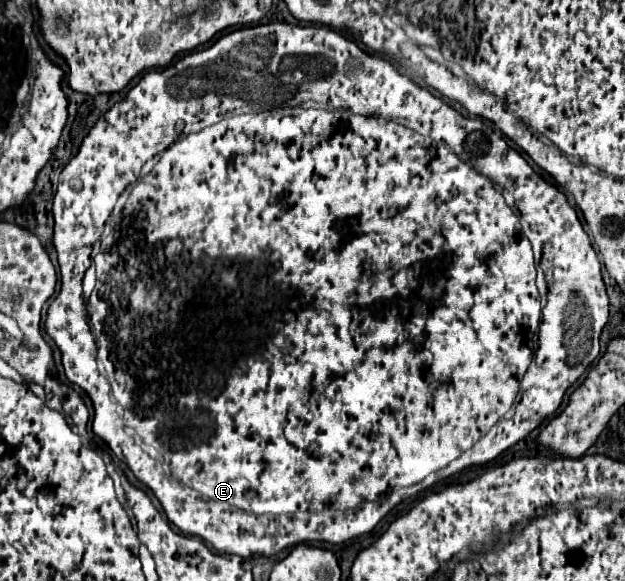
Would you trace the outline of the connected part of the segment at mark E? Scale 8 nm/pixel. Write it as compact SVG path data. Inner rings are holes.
M270 23L270 25L252 25L252 27L242 27L242 29L234 29L234 31L230 31L230 33L226 33L226 35L222 35L222 37L218 37L218 39L216 39L216 41L214 41L214 43L212 43L212 45L210 45L210 47L208 47L208 49L200 49L200 51L192 51L192 53L186 53L186 55L184 55L184 57L180 57L180 59L178 59L178 61L176 61L176 63L174 63L174 65L170 65L170 67L164 67L164 69L160 69L160 71L150 71L150 73L146 73L146 75L144 75L144 77L142 77L142 79L140 79L140 83L138 83L138 85L136 85L136 87L134 87L134 89L130 89L130 93L128 93L128 95L126 95L126 97L124 97L124 99L122 99L122 101L120 101L120 103L116 103L116 105L114 105L114 107L112 107L112 109L110 109L110 111L106 111L106 113L104 113L104 115L102 115L102 117L100 117L100 119L98 119L98 121L96 121L96 125L94 125L94 127L92 127L92 129L90 129L90 133L88 133L88 135L86 135L86 137L84 137L84 141L82 141L82 145L80 145L80 151L78 151L78 155L76 155L76 157L74 157L74 159L72 159L72 161L70 161L70 163L68 163L68 165L66 165L66 167L64 167L64 171L62 171L62 175L60 175L60 183L58 183L58 191L56 191L56 195L54 195L54 207L52 207L52 215L54 215L54 221L56 221L56 225L54 225L54 247L56 247L56 253L58 253L58 265L60 265L60 275L62 275L62 285L60 285L60 293L58 293L58 295L56 295L56 299L54 299L54 301L52 301L52 305L50 305L50 309L48 309L48 315L46 315L46 323L44 323L44 325L46 325L46 333L48 333L48 335L50 335L50 337L52 337L52 341L54 341L54 343L56 343L56 345L58 345L58 349L60 349L60 353L62 353L62 365L64 365L64 373L66 373L66 377L68 377L68 381L72 381L72 383L74 383L74 385L78 385L78 387L80 387L80 389L84 389L84 391L86 391L86 393L88 393L88 397L90 397L90 399L92 399L92 403L94 403L94 421L92 421L92 431L94 431L94 433L96 433L96 435L98 435L98 437L102 437L102 439L104 439L104 441L106 441L106 443L108 443L108 447L110 447L110 449L112 449L112 451L114 451L114 455L116 455L116 457L118 457L118 459L120 459L120 461L124 461L124 463L126 463L126 465L128 465L128 467L130 467L130 469L132 469L132 473L134 473L134 475L136 475L136 479L138 479L138 481L142 481L142 483L144 483L144 485L146 485L146 487L150 487L150 489L152 489L152 491L154 491L154 495L156 495L156 499L158 499L158 501L160 501L160 505L162 505L162 509L164 509L164 513L166 513L166 515L168 515L168 519L170 519L170 521L172 521L172 523L174 523L174 525L176 525L176 527L178 527L178 529L180 529L180 531L182 531L182 533L190 533L190 535L200 535L200 537L202 537L202 539L204 539L204 541L208 541L208 543L212 543L212 547L214 547L214 549L216 549L216 551L224 551L224 553L230 553L230 555L240 555L240 557L252 557L252 555L274 555L274 553L278 553L278 551L282 551L282 549L284 549L284 547L294 547L294 545L300 545L300 543L308 543L308 541L328 541L328 543L342 543L342 541L346 541L346 539L352 539L352 537L358 537L358 535L362 535L362 533L368 533L368 531L372 531L372 529L374 529L374 527L376 527L376 525L378 525L378 523L379 523L379 521L380 521L380 519L382 519L382 517L384 517L384 515L386 515L386 513L388 513L388 511L392 511L392 509L394 509L394 507L396 507L396 506L397 506L397 505L398 505L398 504L399 504L399 503L400 503L400 502L402 502L402 501L403 501L403 500L404 500L404 499L406 499L406 498L408 498L408 497L409 497L409 496L411 496L411 495L416 495L416 492L418 492L418 493L419 493L419 492L420 492L420 491L422 491L422 490L423 490L423 489L428 489L428 488L429 488L429 487L431 487L431 486L433 486L433 485L434 485L434 484L435 484L435 483L437 483L437 482L438 482L438 480L439 480L439 481L441 481L441 480L443 480L443 479L445 479L445 478L447 478L447 477L449 477L449 476L451 476L451 475L453 475L453 474L455 474L455 473L457 473L457 472L461 472L461 471L462 471L462 470L464 470L464 469L465 469L465 468L467 468L467 467L470 467L470 466L472 466L472 465L482 465L482 464L486 464L486 463L488 463L488 461L492 461L492 460L493 460L493 459L495 459L495 458L496 458L496 457L497 457L497 456L498 456L498 455L499 455L499 454L501 454L501 453L502 453L502 452L504 452L504 451L505 451L505 450L507 450L507 449L508 449L508 448L509 448L509 447L511 447L511 446L513 446L513 445L515 445L515 444L516 444L516 443L517 443L517 442L519 442L519 441L520 441L520 439L524 439L524 437L526 437L526 435L528 435L528 433L530 433L530 431L534 431L534 429L536 429L536 427L538 427L538 425L540 425L540 423L542 423L542 421L544 421L544 419L546 419L546 417L550 417L550 415L552 415L552 413L554 413L554 411L556 411L556 409L558 409L558 407L560 407L560 403L562 403L562 397L564 397L564 393L566 393L566 391L568 391L568 387L572 387L572 385L574 385L574 383L576 383L576 379L578 379L578 377L580 377L580 375L582 375L582 373L584 373L584 371L586 371L586 367L588 367L588 365L590 365L590 363L592 363L592 361L594 361L594 359L596 359L596 357L598 357L598 355L600 355L600 333L602 333L602 329L604 329L604 325L606 325L606 321L608 321L608 318L609 318L609 297L608 297L608 295L606 295L606 287L604 287L604 281L602 281L602 275L600 275L600 261L598 261L598 257L596 257L596 253L594 253L594 249L592 249L592 243L590 243L590 237L588 237L588 235L586 235L586 231L584 231L584 229L582 229L582 223L580 223L580 219L578 219L578 215L576 215L576 211L574 211L574 209L572 209L572 207L570 207L570 205L568 205L568 201L566 201L566 197L564 197L564 193L562 193L562 191L558 191L558 189L556 189L556 187L554 187L554 185L550 185L550 183L548 183L548 181L544 181L544 179L542 179L542 175L538 175L538 173L536 173L536 171L534 171L534 169L532 169L532 167L530 167L530 165L528 165L528 163L526 163L526 159L522 159L522 157L520 157L520 153L518 153L518 151L514 151L514 149L512 149L512 147L508 147L508 143L506 143L506 141L504 141L504 137L502 137L502 135L500 135L500 133L496 133L496 131L494 131L494 127L492 127L492 125L490 125L490 123L488 123L488 121L482 121L482 119L468 119L468 117L462 117L462 115L460 115L460 113L458 113L458 111L454 111L454 109L452 109L452 107L448 107L448 105L446 105L446 103L444 103L444 101L442 101L442 99L438 99L438 97L434 97L434 95L432 95L432 93L430 93L430 91L428 91L428 89L422 89L422 87L418 87L418 85L416 85L416 83L414 83L414 81L410 81L410 79L408 79L408 77L404 77L404 75L400 75L400 73L398 73L398 71L396 71L396 69L394 69L394 67L392 67L392 65L390 65L390 63L388 63L388 61L384 61L384 59L378 59L378 57L374 57L374 55L368 55L368 53L366 53L366 51L363 51L363 50L362 50L362 49L360 49L360 48L359 48L359 47L358 47L358 45L356 45L356 43L354 43L354 41L348 41L348 39L346 39L346 37L342 37L342 35L338 35L338 33L336 33L336 31L332 31L332 29L326 29L326 27L300 27L300 25L288 25L288 23ZM124 192L127 192L127 193L129 193L129 195L128 195L128 197L126 197L126 203L124 203L124 207L122 207L122 211L118 211L118 213L116 213L116 211L114 211L114 213L112 213L112 209L114 209L114 205L116 205L116 199L118 199L118 197L120 197L120 195L122 195L122 193L124 193ZM502 195L503 195L503 196L504 196L504 197L511 197L511 201L510 201L510 202L512 202L512 203L514 203L514 207L515 207L515 210L516 210L516 211L517 211L517 213L518 213L518 214L519 214L519 219L520 219L520 221L518 221L518 217L517 217L517 215L516 215L516 214L515 214L515 213L514 213L514 211L513 211L513 210L512 210L512 209L510 209L510 207L508 207L508 205L506 205L506 201L504 201L504 197L503 197L503 196L502 196ZM108 213L112 213L112 215L110 215L110 217L112 217L112 223L110 223L110 225L112 225L112 229L110 229L110 235L108 235L108 237L106 237L106 239L102 239L102 243L100 243L100 251L98 251L98 253L96 253L96 255L94 255L94 265L96 265L96 269L98 269L98 281L96 281L96 287L94 287L94 291L92 291L92 297L90 297L90 301L87 301L87 300L85 300L85 298L84 298L84 295L82 295L82 279L84 279L84 273L86 273L86 269L88 269L88 267L90 267L90 265L88 265L88 257L90 257L90 253L92 253L92 245L94 245L94 241L96 241L96 239L100 239L100 229L102 229L102 225L104 225L104 223L106 223L106 219L108 219ZM234 307L240 307L240 309L242 309L242 315L240 315L240 317L236 317L236 315L232 315L232 313L230 313L230 311L232 311L232 309L234 309ZM516 393L518 393L518 395L517 395L517 396L520 396L520 398L519 398L519 399L520 399L520 401L519 401L519 402L520 402L520 403L519 403L519 402L518 402L518 403L517 403L517 404L518 404L518 405L517 405L517 404L516 404L516 409L514 409L514 415L512 415L512 417L510 417L510 419L504 419L504 421L498 421L498 419L500 419L500 417L502 417L502 415L504 415L504 413L506 413L506 411L508 411L508 409L510 409L510 405L512 405L512 403L514 403L514 399L516 399Z

